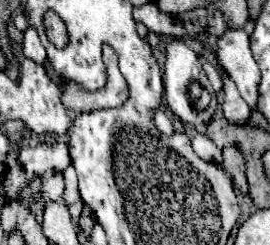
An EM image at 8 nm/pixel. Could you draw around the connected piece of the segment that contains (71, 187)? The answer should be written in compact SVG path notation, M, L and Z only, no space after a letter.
M72 166L66 168L66 190L64 190L64 202L66 204L72 204L76 202L80 196L78 196L78 180L76 180L76 172Z

